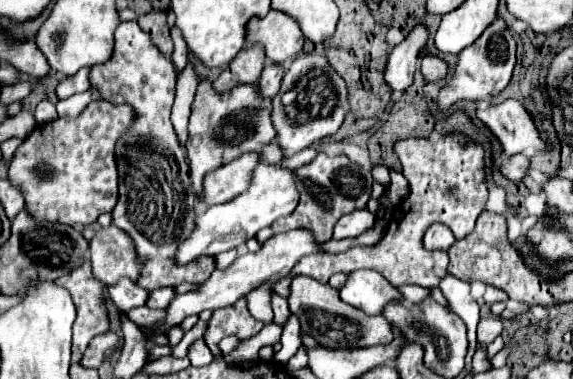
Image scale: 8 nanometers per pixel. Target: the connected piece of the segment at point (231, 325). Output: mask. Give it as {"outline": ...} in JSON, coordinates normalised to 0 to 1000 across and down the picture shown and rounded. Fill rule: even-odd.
{"outline":[[[414,797],[393,818],[375,818],[365,860],[358,871],[361,908],[368,908],[368,923],[379,945],[386,945],[386,923],[379,918],[382,897],[396,887],[415,887],[421,897],[429,897],[445,887],[461,855],[445,844],[435,818],[431,797]]]}

